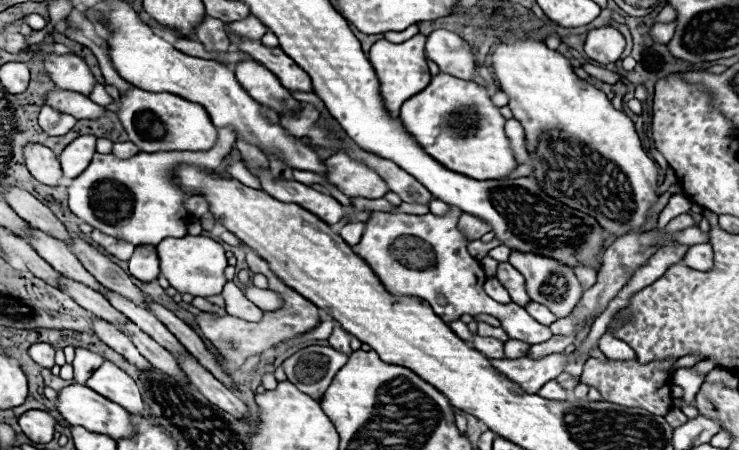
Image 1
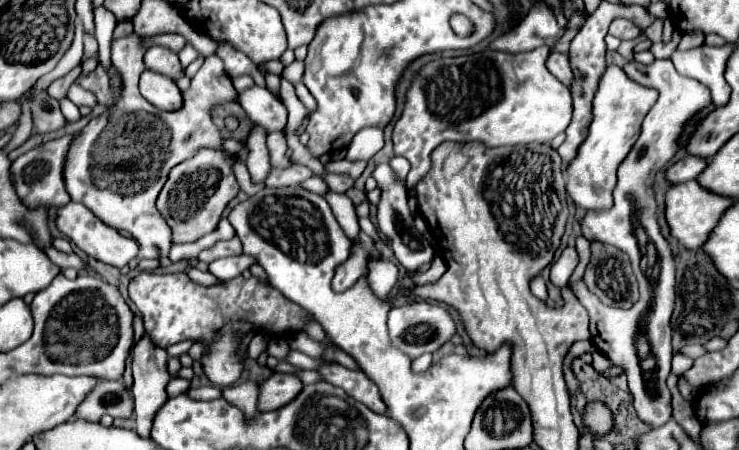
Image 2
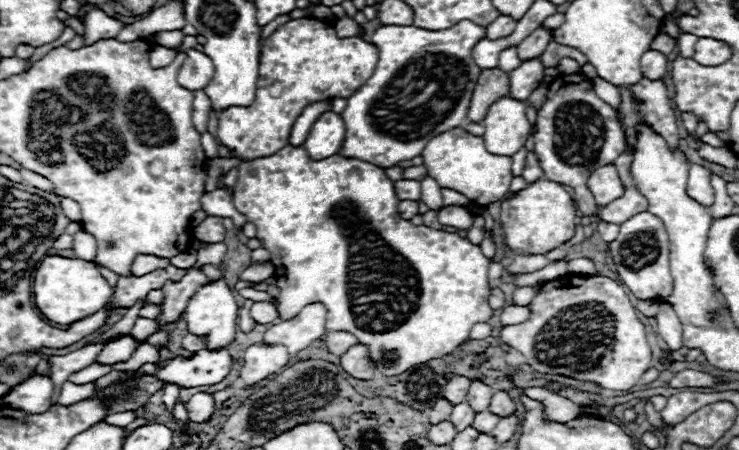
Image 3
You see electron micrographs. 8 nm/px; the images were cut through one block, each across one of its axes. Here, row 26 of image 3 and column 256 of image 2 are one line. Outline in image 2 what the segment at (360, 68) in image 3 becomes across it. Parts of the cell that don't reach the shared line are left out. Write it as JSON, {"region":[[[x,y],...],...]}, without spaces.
{"region":[[[246,270],[242,276],[230,282],[218,282],[214,286],[200,286],[184,272],[142,272],[130,282],[128,292],[142,314],[144,328],[152,336],[154,344],[160,344],[160,348],[168,348],[182,340],[206,344],[206,352],[202,356],[204,374],[212,384],[226,388],[242,376],[244,362],[248,358],[246,352],[240,352],[240,338],[258,330],[282,338],[292,332],[302,332],[306,324],[314,320],[310,312],[282,296],[276,288],[256,280],[250,270]]]}

